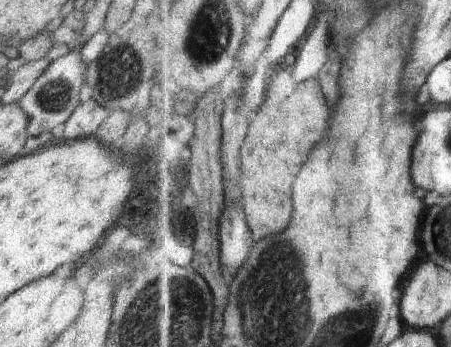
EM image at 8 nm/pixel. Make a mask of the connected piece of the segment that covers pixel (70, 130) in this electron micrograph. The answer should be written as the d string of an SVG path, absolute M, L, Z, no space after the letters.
M92 98L81 101L65 122L62 140L95 137L98 127L108 118L110 113L108 109L100 106Z

